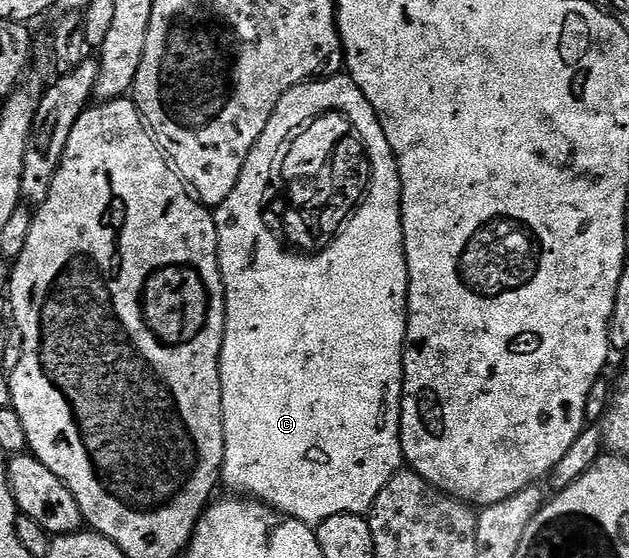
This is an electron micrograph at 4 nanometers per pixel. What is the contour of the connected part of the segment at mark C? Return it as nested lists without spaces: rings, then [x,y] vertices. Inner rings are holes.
[[[323,76],[318,80],[303,82],[289,92],[285,92],[281,96],[281,100],[277,104],[273,116],[269,116],[269,124],[265,124],[265,132],[261,132],[257,144],[253,144],[253,148],[247,153],[245,168],[243,169],[243,175],[239,178],[237,188],[233,188],[233,192],[214,211],[214,215],[217,240],[219,241],[219,271],[223,277],[223,291],[225,292],[225,304],[227,305],[223,347],[221,348],[221,356],[219,357],[221,408],[223,409],[223,431],[225,432],[222,481],[224,483],[228,482],[235,489],[232,491],[242,492],[244,495],[258,501],[266,502],[267,505],[273,507],[279,513],[288,514],[290,518],[296,518],[308,524],[318,524],[329,520],[329,516],[337,516],[338,514],[366,515],[371,509],[373,500],[377,500],[377,492],[381,492],[381,488],[385,488],[385,484],[389,484],[391,477],[399,470],[404,469],[405,466],[403,445],[401,444],[401,436],[399,435],[399,413],[401,412],[401,404],[403,403],[403,345],[407,339],[407,293],[409,292],[411,281],[409,280],[407,257],[405,256],[405,248],[403,247],[401,180],[399,179],[397,160],[395,159],[394,152],[389,148],[389,140],[385,140],[385,132],[377,120],[374,108],[369,104],[369,100],[365,100],[365,96],[357,88],[357,84],[352,82],[350,77],[347,76]],[[260,138],[281,138],[279,140],[279,148],[277,148],[273,160],[269,160],[267,182],[265,182],[265,188],[261,188],[261,190],[259,190],[259,182],[251,182],[251,178],[259,178],[259,166],[263,166],[263,141]],[[331,238],[335,238],[335,240],[339,238],[339,242],[335,242],[335,246],[331,246],[331,250],[327,250],[327,254],[323,254],[323,258],[311,258],[311,262],[303,262],[303,258],[287,258],[287,256],[291,256],[289,254],[291,252],[291,246],[295,250],[301,250],[301,252],[313,252],[313,248],[319,250],[323,244],[329,244]]]

